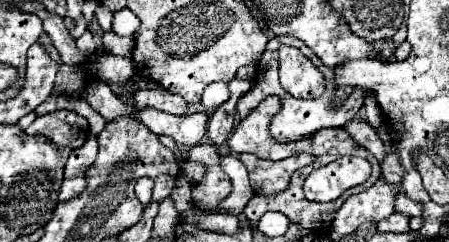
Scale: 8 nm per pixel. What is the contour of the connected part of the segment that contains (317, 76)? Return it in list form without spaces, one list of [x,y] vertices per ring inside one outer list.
[[[283,45],[279,51],[279,80],[297,98],[317,98],[325,92],[325,78],[297,48]]]

